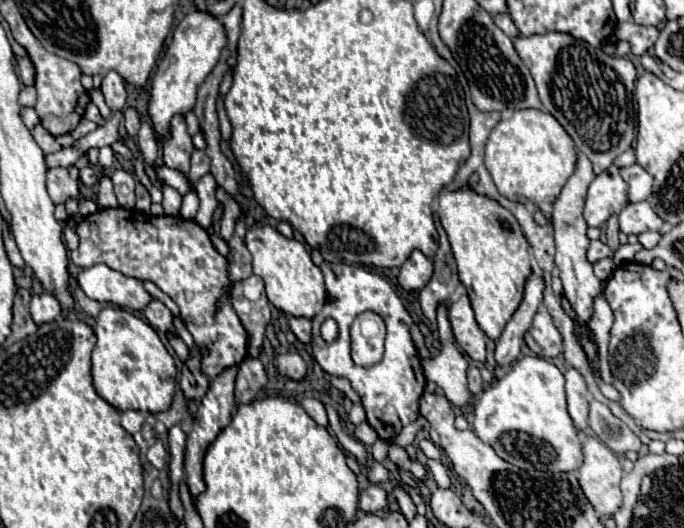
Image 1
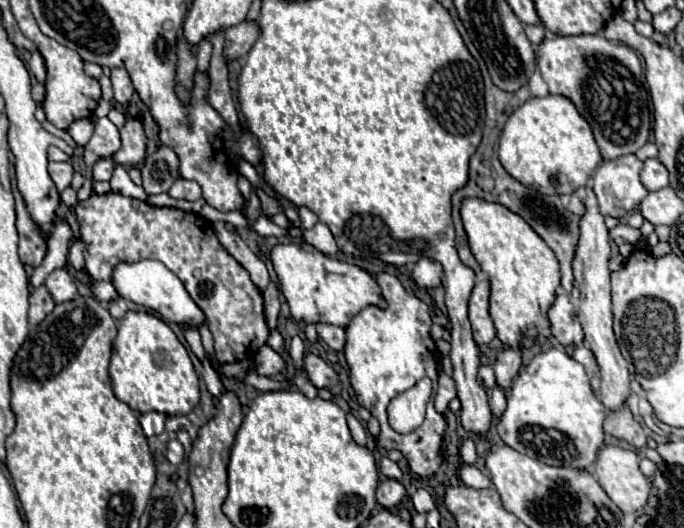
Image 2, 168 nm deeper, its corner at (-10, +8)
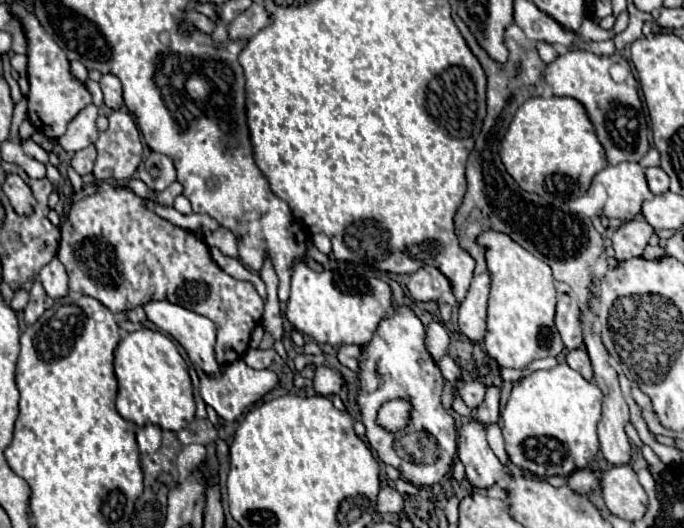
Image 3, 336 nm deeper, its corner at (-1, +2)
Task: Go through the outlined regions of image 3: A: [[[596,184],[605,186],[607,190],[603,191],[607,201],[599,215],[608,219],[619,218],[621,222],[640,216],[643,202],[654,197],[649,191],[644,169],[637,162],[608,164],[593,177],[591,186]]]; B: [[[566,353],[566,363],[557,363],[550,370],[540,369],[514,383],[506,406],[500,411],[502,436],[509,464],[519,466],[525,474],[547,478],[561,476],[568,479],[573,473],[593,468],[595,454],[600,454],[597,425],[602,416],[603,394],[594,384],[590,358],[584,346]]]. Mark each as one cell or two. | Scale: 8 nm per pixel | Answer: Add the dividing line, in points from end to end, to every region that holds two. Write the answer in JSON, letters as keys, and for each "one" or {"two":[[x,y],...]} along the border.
{"A":"one","B":{"two":[[566,362],[579,372],[593,383]]}}

